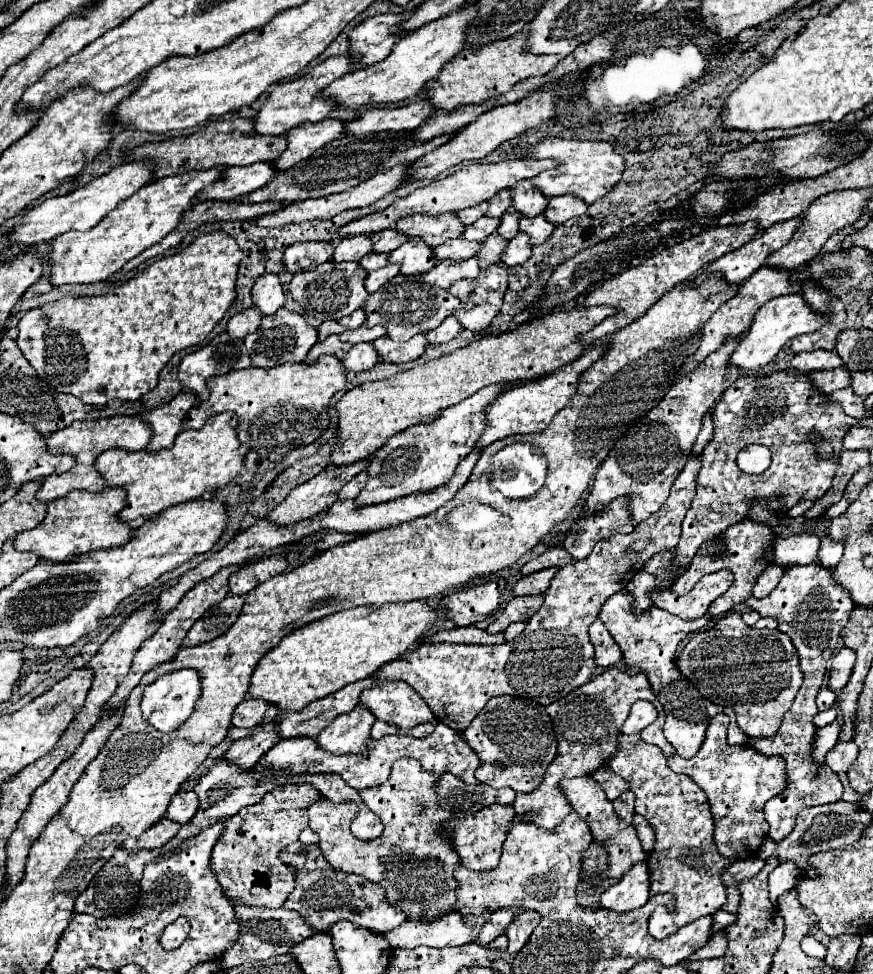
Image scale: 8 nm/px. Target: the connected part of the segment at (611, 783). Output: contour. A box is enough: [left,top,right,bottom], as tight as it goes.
[592,765,630,801]

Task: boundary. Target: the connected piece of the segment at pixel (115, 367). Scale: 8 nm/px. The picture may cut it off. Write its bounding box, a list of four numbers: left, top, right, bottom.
[16,231,244,405]

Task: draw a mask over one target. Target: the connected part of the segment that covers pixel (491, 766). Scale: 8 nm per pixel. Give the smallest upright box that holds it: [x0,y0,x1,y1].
[464,697,558,793]

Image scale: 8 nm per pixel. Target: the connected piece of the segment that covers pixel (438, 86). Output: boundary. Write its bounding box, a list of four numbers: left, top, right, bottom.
[424,31,560,111]

